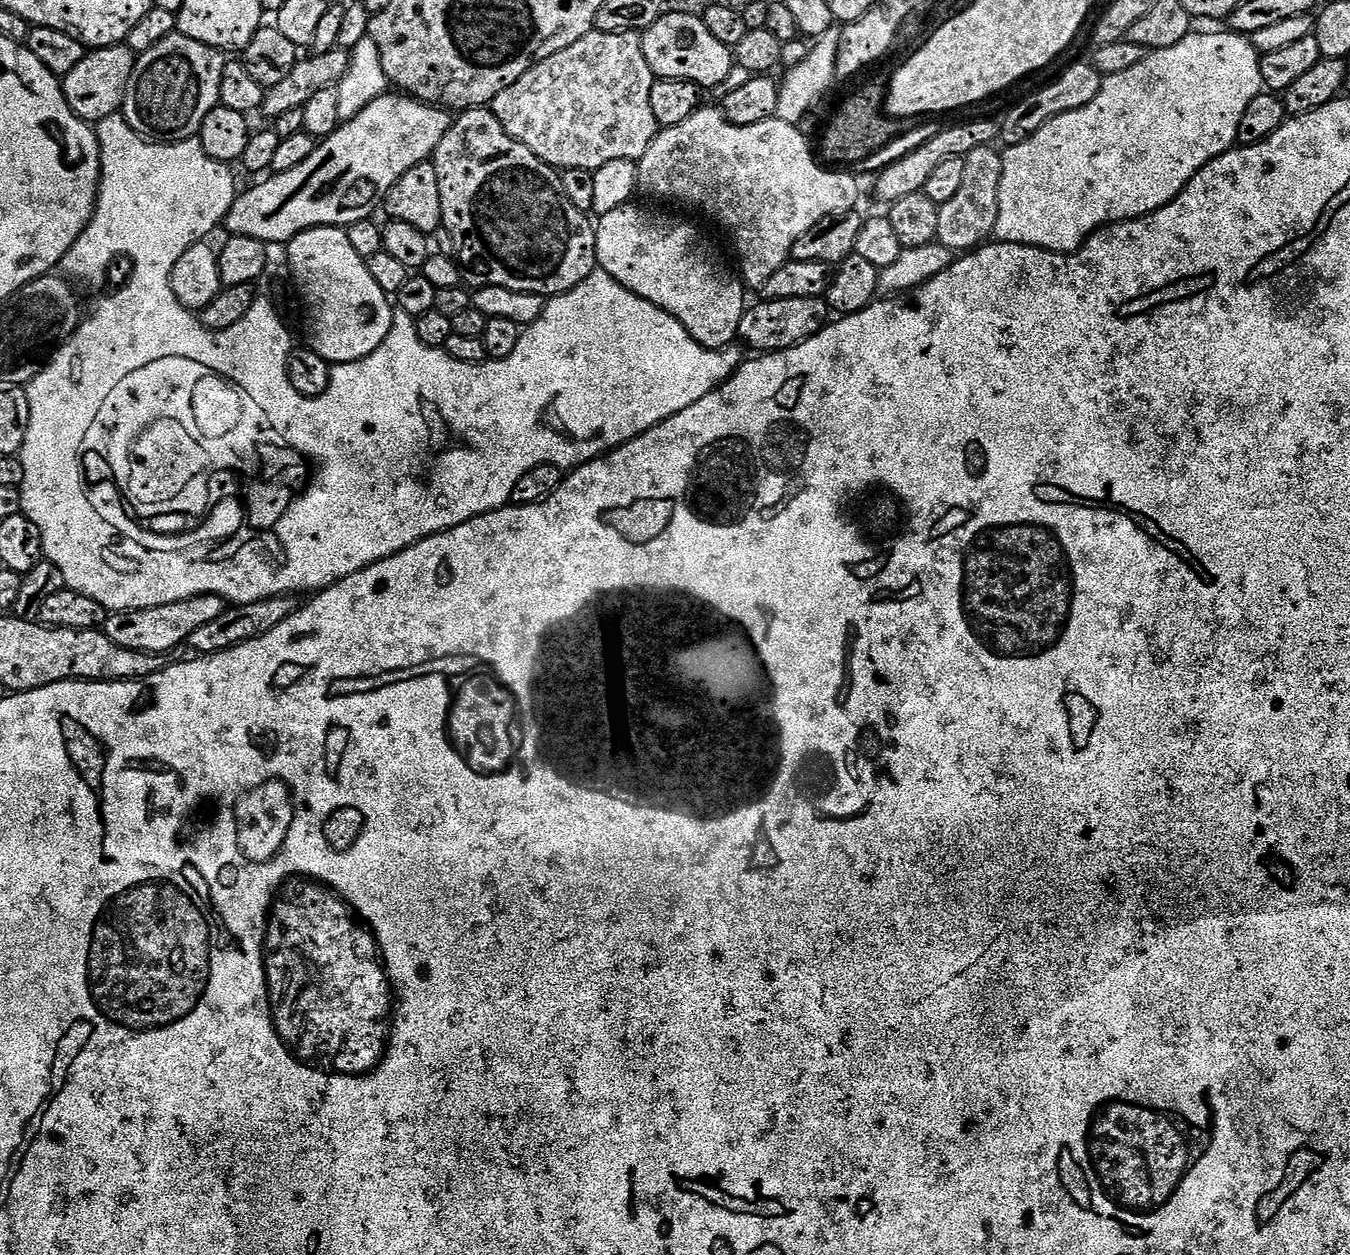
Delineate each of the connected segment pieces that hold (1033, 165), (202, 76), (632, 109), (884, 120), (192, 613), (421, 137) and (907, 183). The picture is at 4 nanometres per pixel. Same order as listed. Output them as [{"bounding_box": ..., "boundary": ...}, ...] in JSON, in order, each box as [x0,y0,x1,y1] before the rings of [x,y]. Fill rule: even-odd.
[{"bounding_box":[995,30,1265,253],"boundary":[[[1223,30],[1224,32],[1200,32],[1193,31],[1192,35],[1182,38],[1182,42],[1178,42],[1178,46],[1170,46],[1170,50],[1158,50],[1157,52],[1148,52],[1142,62],[1138,62],[1138,66],[1133,66],[1130,70],[1125,70],[1122,74],[1114,74],[1113,76],[1105,76],[1100,81],[1100,89],[1094,98],[1094,102],[1086,102],[1086,106],[1082,106],[1078,110],[1070,110],[1066,114],[1062,114],[1058,118],[1054,118],[1050,122],[1046,122],[1046,126],[1042,126],[1034,134],[1030,134],[1030,138],[1026,138],[1022,142],[1013,144],[1003,149],[1002,155],[1002,186],[998,186],[998,222],[996,223],[995,239],[1001,244],[1025,244],[1031,248],[1041,248],[1047,252],[1066,252],[1074,253],[1083,246],[1089,236],[1094,235],[1097,230],[1104,227],[1105,224],[1119,224],[1121,220],[1133,220],[1139,216],[1150,214],[1154,210],[1158,210],[1162,206],[1166,206],[1174,199],[1180,191],[1190,182],[1190,178],[1194,178],[1194,174],[1198,174],[1198,170],[1202,170],[1202,166],[1206,166],[1214,158],[1218,158],[1233,147],[1238,141],[1238,126],[1242,122],[1242,114],[1246,114],[1246,106],[1250,106],[1250,102],[1254,102],[1254,98],[1258,98],[1260,92],[1265,91],[1262,82],[1262,70],[1260,69],[1261,53],[1256,51],[1256,47],[1252,45],[1251,39],[1241,36],[1239,32],[1231,30]]]},{"bounding_box":[122,30,225,144],"boundary":[[[179,30],[173,32],[158,46],[137,55],[122,115],[138,135],[157,144],[177,144],[199,137],[206,114],[219,105],[225,63],[225,53],[220,49],[194,42]]]},{"bounding_box":[490,30,658,170],"boundary":[[[593,30],[578,38],[574,46],[566,46],[566,50],[558,50],[558,54],[550,54],[550,58],[526,70],[514,86],[506,86],[506,90],[492,100],[490,107],[506,134],[534,150],[534,154],[550,167],[595,170],[615,160],[639,162],[646,154],[658,131],[654,110],[650,110],[653,79],[637,33]]]},{"bounding_box":[820,84,906,166],"boundary":[[[868,84],[860,88],[836,113],[824,132],[824,141],[820,148],[824,151],[823,159],[832,166],[852,166],[871,158],[875,152],[880,152],[900,131],[906,127],[905,121],[897,120],[884,111],[886,92],[883,87]]]},{"bounding_box":[102,594,226,654],"boundary":[[[202,594],[194,598],[170,602],[166,606],[113,612],[109,615],[102,631],[112,642],[118,642],[118,646],[126,646],[128,650],[172,654],[179,644],[187,645],[190,634],[194,634],[194,630],[214,622],[214,618],[218,618],[218,614],[222,614],[225,607],[226,602],[220,596]]]},{"bounding_box":[226,94,453,246],"boundary":[[[385,94],[385,95],[378,97],[376,100],[370,102],[370,104],[366,106],[366,108],[362,110],[352,120],[343,121],[340,127],[334,130],[334,134],[330,134],[329,136],[323,137],[323,139],[321,139],[319,143],[317,143],[316,149],[314,150],[314,154],[310,154],[310,158],[306,158],[306,162],[301,162],[301,164],[299,164],[298,166],[294,166],[294,170],[286,170],[285,172],[278,172],[278,173],[269,175],[267,178],[264,178],[264,179],[269,178],[269,180],[264,180],[261,182],[261,184],[256,184],[253,186],[253,188],[246,189],[245,192],[243,189],[243,191],[241,191],[239,195],[237,195],[236,200],[234,201],[234,203],[232,203],[232,209],[229,210],[228,212],[226,228],[229,228],[229,229],[227,231],[231,233],[231,235],[234,235],[234,236],[249,236],[250,238],[258,238],[259,240],[263,240],[264,243],[269,246],[275,246],[275,244],[280,244],[280,246],[284,246],[284,245],[287,245],[289,240],[293,240],[295,236],[297,236],[298,234],[302,234],[305,230],[307,230],[307,228],[326,228],[329,226],[347,226],[350,224],[353,224],[354,222],[358,222],[359,220],[369,219],[369,217],[373,215],[372,211],[374,211],[375,208],[379,209],[381,205],[383,205],[384,196],[390,190],[390,186],[394,186],[394,182],[398,182],[398,178],[402,178],[402,174],[406,174],[406,170],[410,170],[414,166],[418,166],[419,164],[425,163],[425,161],[427,161],[429,157],[431,157],[432,153],[436,151],[438,142],[442,142],[442,138],[446,134],[446,130],[448,129],[449,126],[451,126],[452,121],[453,121],[453,117],[449,115],[449,113],[445,111],[445,109],[443,108],[433,108],[431,104],[424,104],[420,100],[414,100],[412,99],[412,97],[405,96],[403,94],[392,94],[392,95],[396,95],[396,96],[391,96],[391,94]]]},{"bounding_box":[876,120,1000,206],"boundary":[[[972,120],[969,124],[956,124],[953,128],[944,128],[937,136],[930,137],[921,148],[916,148],[913,152],[898,157],[893,164],[886,165],[876,176],[876,196],[880,200],[885,200],[885,205],[890,206],[898,202],[898,198],[922,192],[930,173],[942,162],[946,162],[946,158],[964,157],[978,146],[995,145],[999,136],[1000,124],[992,120]]]}]

